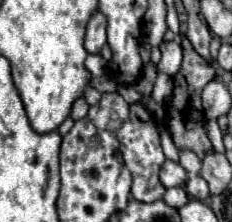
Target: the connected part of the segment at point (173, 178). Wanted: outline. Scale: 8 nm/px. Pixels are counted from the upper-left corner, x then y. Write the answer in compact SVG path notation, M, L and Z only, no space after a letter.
M165 161L163 167L161 167L159 179L161 179L161 185L165 185L165 189L181 187L181 185L187 181L187 173L185 173L185 169L183 169L179 163Z

